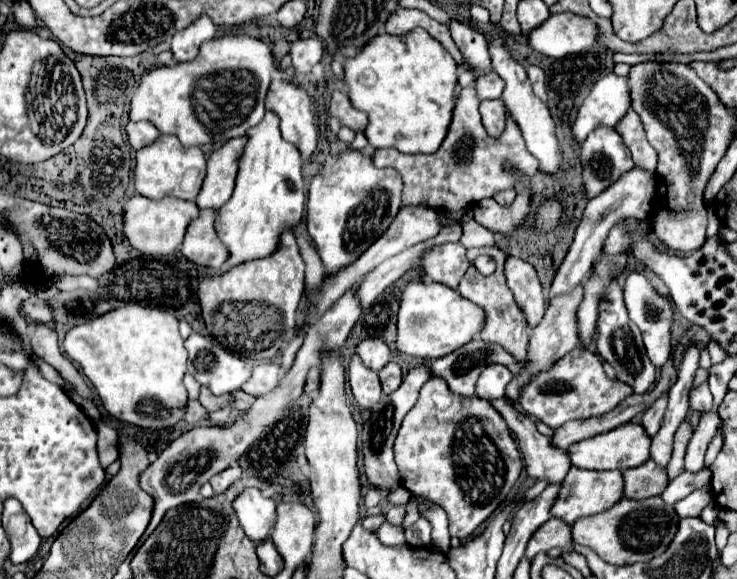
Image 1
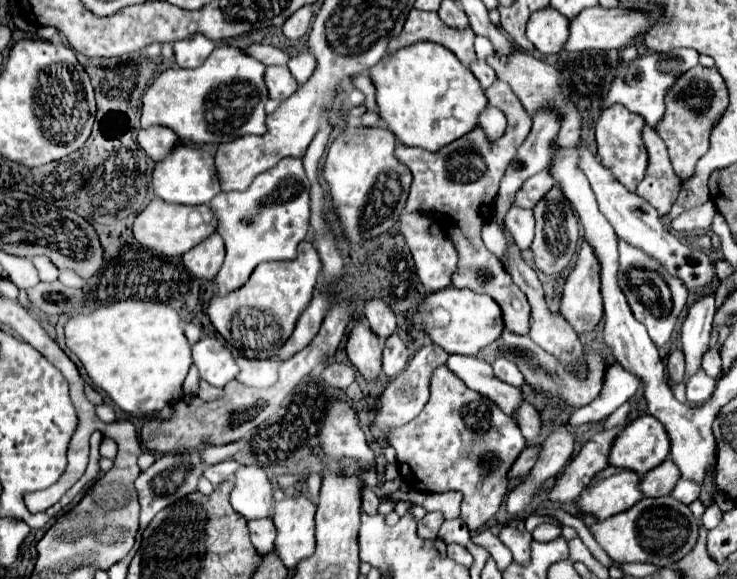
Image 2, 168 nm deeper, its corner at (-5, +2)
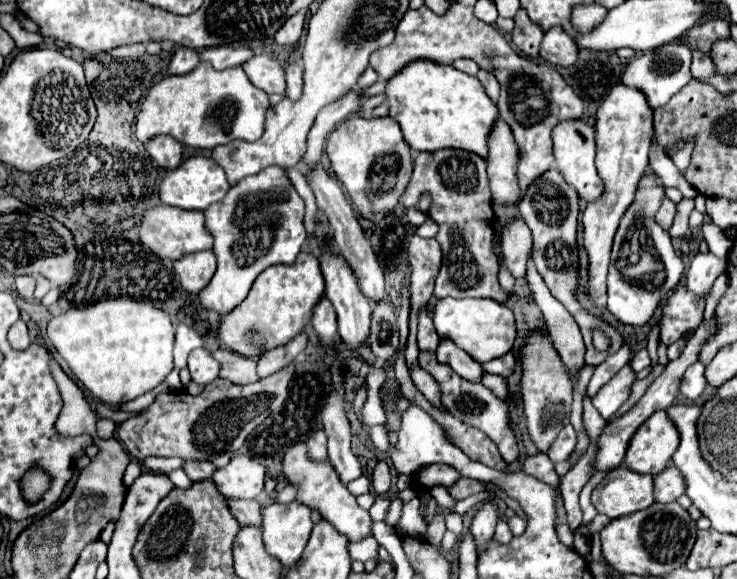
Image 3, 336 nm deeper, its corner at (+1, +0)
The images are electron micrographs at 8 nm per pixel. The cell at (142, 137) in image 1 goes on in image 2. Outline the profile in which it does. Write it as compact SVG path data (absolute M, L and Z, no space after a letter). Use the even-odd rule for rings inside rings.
M150 126L138 132L138 144L152 160L162 160L176 142L178 136L166 126Z

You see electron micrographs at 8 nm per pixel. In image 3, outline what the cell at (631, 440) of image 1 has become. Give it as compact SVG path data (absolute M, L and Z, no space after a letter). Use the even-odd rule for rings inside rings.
M666 410L654 412L634 434L624 464L640 474L660 474L678 450L680 436Z

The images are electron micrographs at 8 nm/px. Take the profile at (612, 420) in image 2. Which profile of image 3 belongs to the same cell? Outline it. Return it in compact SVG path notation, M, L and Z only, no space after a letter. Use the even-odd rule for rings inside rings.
M659 325L653 326L647 336L647 351L651 358L652 368L658 363L657 347L659 336L660 336Z

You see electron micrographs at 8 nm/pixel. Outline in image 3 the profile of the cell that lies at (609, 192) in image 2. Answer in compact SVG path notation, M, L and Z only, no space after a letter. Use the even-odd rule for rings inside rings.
M584 118L580 120L562 120L552 132L552 152L554 152L554 166L560 170L564 180L574 186L580 194L580 198L592 202L602 196L604 182L600 180L596 166L594 166L594 156L596 156L596 130L590 126Z

